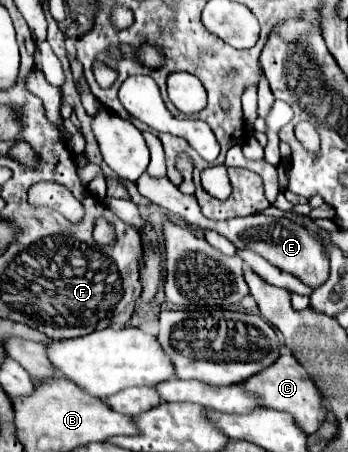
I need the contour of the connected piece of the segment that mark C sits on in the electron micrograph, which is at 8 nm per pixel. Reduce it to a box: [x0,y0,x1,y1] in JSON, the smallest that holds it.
[244,354,326,434]

